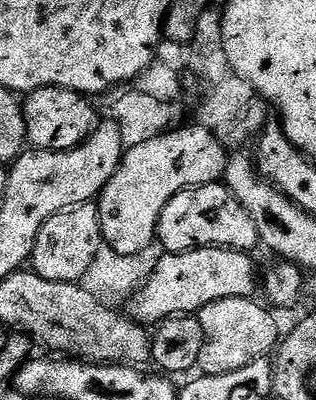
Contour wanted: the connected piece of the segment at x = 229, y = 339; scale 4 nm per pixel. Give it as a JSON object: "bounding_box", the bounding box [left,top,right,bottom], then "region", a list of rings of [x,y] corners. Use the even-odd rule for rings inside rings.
{"bounding_box":[196,297,280,375],"region":[[[254,297],[217,299],[197,312],[196,318],[206,338],[197,366],[202,375],[227,375],[236,369],[244,369],[244,365],[252,365],[252,361],[267,358],[279,346],[280,334],[278,323],[274,320],[275,312],[256,300]]]}

